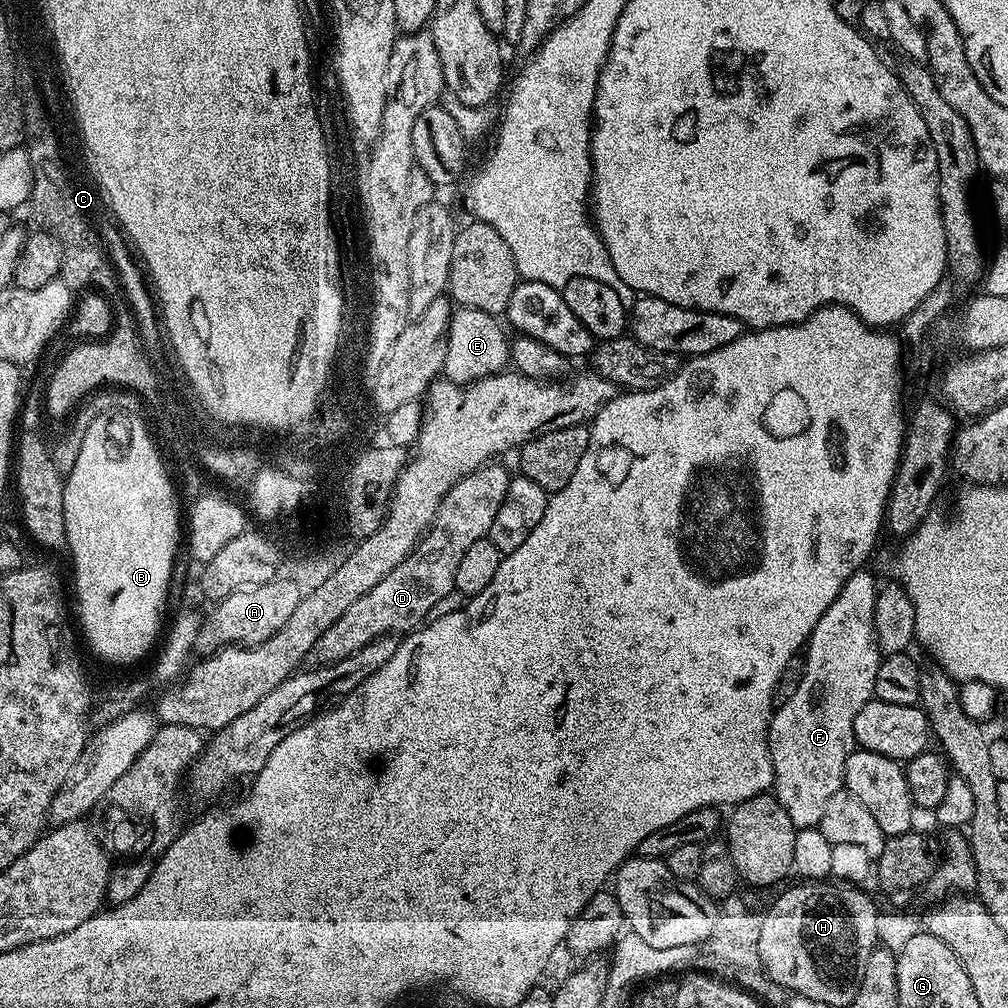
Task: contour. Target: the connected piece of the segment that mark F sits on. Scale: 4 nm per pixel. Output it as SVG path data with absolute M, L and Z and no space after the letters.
M868 570L854 573L844 583L803 649L804 673L797 690L773 711L768 749L774 766L774 795L797 830L815 829L826 802L844 788L846 758L857 747L854 718L876 695L874 678L882 659L874 634L877 591L878 583Z

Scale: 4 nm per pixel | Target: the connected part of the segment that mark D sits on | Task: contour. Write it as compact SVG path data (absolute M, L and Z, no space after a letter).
M489 462L483 468L475 468L473 472L464 475L442 498L436 517L432 520L432 527L417 542L416 548L398 566L394 566L394 570L390 570L390 574L386 574L386 578L382 578L378 586L366 590L366 594L362 594L362 598L358 598L358 602L354 602L354 606L350 606L350 610L346 610L346 614L342 614L342 618L338 618L338 622L334 622L334 626L330 626L330 630L326 630L322 638L318 638L314 649L314 656L320 659L317 661L321 665L332 664L362 650L362 646L374 642L379 636L408 634L417 626L423 625L428 620L430 606L434 606L438 598L446 598L446 594L455 589L458 562L462 562L462 554L470 550L472 543L485 539L490 526L494 526L494 518L506 498L506 490L511 481L510 472L500 462Z

